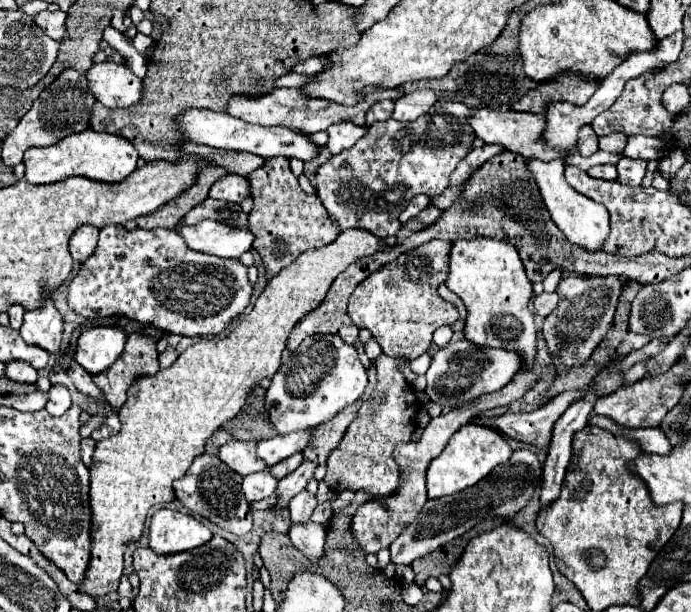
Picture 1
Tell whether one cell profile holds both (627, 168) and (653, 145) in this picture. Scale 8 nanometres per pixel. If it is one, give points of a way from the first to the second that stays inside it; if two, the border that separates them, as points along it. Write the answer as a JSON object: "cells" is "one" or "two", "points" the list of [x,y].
{"cells":"two","points":[[624,156],[632,159],[640,158],[647,162]]}

